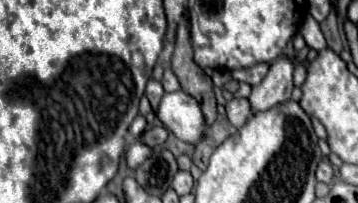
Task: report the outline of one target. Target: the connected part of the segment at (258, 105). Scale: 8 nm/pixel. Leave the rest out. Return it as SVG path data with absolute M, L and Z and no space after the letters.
M281 56L269 64L269 72L259 86L253 88L249 100L253 112L269 110L271 106L283 104L291 98L293 90L293 58Z

